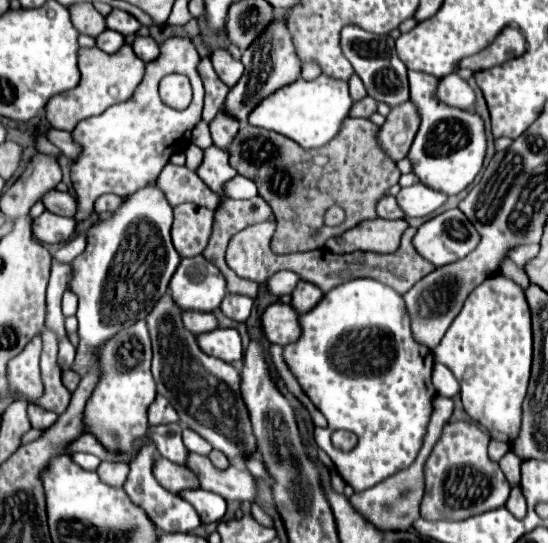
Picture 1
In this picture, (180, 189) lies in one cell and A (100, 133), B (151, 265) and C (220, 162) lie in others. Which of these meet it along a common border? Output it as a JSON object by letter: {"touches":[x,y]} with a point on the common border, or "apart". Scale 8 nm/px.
{"A":{"touches":[161,172]},"B":{"touches":[163,195]},"C":{"touches":[208,187]}}

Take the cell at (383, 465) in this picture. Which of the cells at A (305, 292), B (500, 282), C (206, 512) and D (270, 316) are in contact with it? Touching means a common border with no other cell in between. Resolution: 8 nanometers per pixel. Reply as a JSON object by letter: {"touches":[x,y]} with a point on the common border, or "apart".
{"A":{"touches":[315,305]},"B":{"touches":[433,357]},"C":"apart","D":{"touches":[300,335]}}

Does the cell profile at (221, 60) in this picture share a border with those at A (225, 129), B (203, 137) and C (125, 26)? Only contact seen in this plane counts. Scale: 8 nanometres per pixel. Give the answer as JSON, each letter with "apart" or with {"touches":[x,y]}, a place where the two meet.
{"A":"apart","B":"apart","C":"apart"}

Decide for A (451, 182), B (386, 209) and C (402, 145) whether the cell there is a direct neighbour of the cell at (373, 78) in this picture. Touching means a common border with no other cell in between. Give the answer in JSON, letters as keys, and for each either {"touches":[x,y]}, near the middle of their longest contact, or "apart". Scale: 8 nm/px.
{"A":{"touches":[408,85]},"B":"apart","C":{"touches":[400,103]}}

